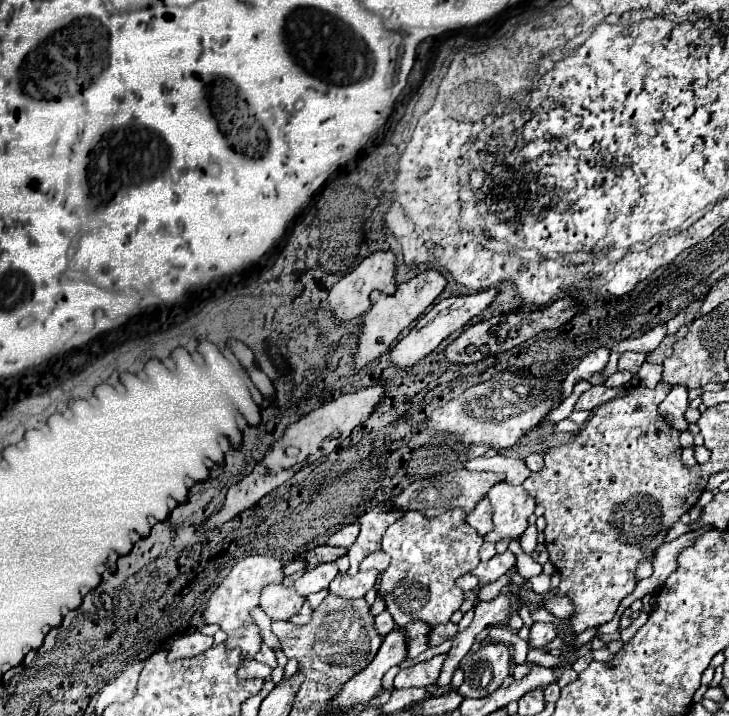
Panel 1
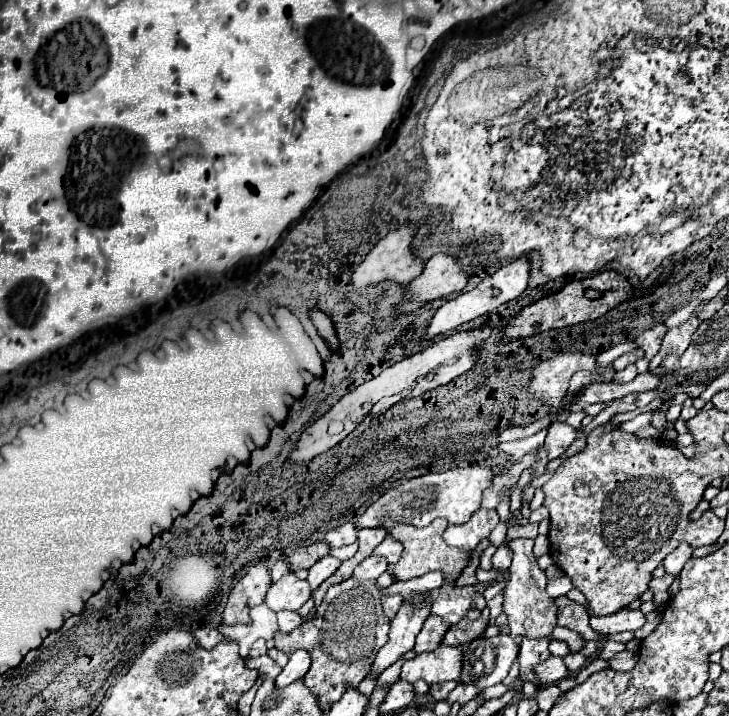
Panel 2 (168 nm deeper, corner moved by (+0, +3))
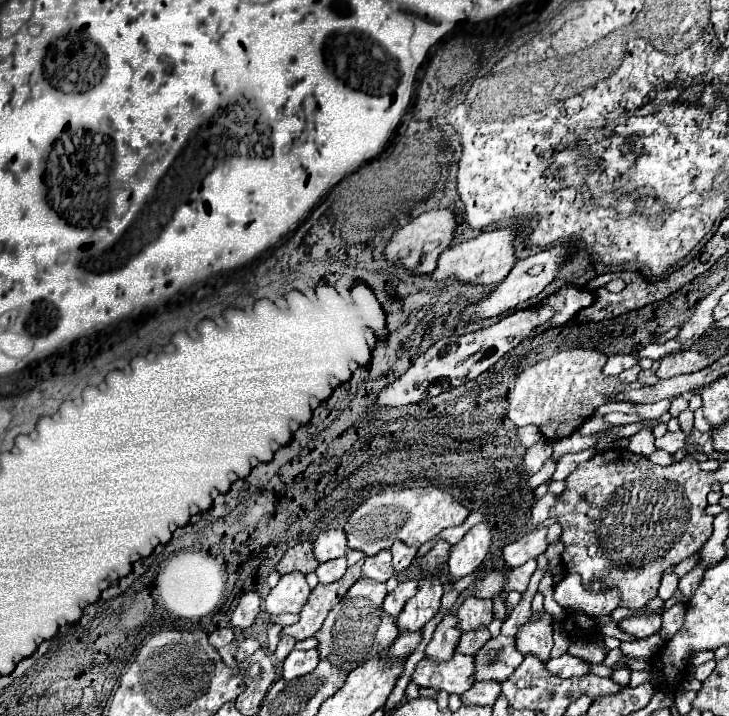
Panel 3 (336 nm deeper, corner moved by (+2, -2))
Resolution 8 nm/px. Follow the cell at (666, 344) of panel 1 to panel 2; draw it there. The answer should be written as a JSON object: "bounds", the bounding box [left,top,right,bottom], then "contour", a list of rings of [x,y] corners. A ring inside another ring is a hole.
{"bounds":[659,315,701,361],"contour":[[[691,315],[685,323],[669,329],[667,335],[665,335],[665,339],[663,339],[661,351],[659,351],[659,361],[661,361],[665,355],[683,355],[685,349],[689,347],[689,343],[691,343],[691,335],[697,331],[699,323],[701,323],[701,321]]]}

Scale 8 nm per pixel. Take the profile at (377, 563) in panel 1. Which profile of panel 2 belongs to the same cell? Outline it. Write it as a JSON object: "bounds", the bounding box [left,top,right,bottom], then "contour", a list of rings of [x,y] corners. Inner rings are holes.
{"bounds":[373,537,403,567],"contour":[[[387,537],[373,553],[375,555],[381,555],[381,557],[385,557],[387,561],[389,561],[389,565],[393,567],[397,561],[399,561],[399,555],[401,555],[401,551],[403,551],[403,545],[399,543],[399,541],[393,541],[393,537]]]}

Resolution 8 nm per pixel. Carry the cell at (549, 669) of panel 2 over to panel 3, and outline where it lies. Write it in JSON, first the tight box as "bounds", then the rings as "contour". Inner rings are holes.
{"bounds":[547,654,589,678],"contour":[[[563,654],[559,658],[551,658],[547,664],[547,670],[559,678],[571,678],[571,676],[585,676],[589,672],[589,664],[581,658]]]}

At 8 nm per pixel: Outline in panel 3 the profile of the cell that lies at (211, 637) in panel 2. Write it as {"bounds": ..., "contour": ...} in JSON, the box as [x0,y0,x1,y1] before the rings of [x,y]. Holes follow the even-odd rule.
{"bounds":[209,628,233,648],"contour":[[[219,628],[209,634],[209,644],[215,648],[223,648],[233,640],[233,630],[231,628]]]}

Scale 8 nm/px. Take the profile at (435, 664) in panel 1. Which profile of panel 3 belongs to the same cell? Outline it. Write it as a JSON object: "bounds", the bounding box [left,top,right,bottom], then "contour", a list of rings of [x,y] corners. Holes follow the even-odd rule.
{"bounds":[411,652,473,694],"contour":[[[455,652],[451,660],[435,662],[423,658],[411,676],[411,682],[417,686],[427,686],[433,690],[445,690],[449,694],[463,694],[471,688],[473,680],[473,656],[465,656]]]}

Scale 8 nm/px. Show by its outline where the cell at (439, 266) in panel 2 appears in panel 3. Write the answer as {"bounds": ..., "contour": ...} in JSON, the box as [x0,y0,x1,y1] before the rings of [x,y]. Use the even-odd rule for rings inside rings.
{"bounds":[431,228,515,284],"contour":[[[503,228],[503,230],[483,232],[475,240],[467,240],[463,244],[447,248],[439,258],[437,268],[431,274],[431,280],[457,278],[459,282],[465,282],[465,284],[499,284],[515,264],[513,236],[515,236],[515,230]]]}

